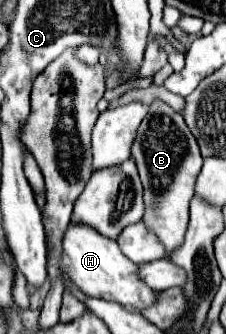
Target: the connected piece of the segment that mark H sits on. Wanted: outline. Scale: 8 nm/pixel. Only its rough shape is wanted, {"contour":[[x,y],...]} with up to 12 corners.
{"contour":[[68,225],[58,267],[88,297],[142,311],[156,291],[114,239]]}

